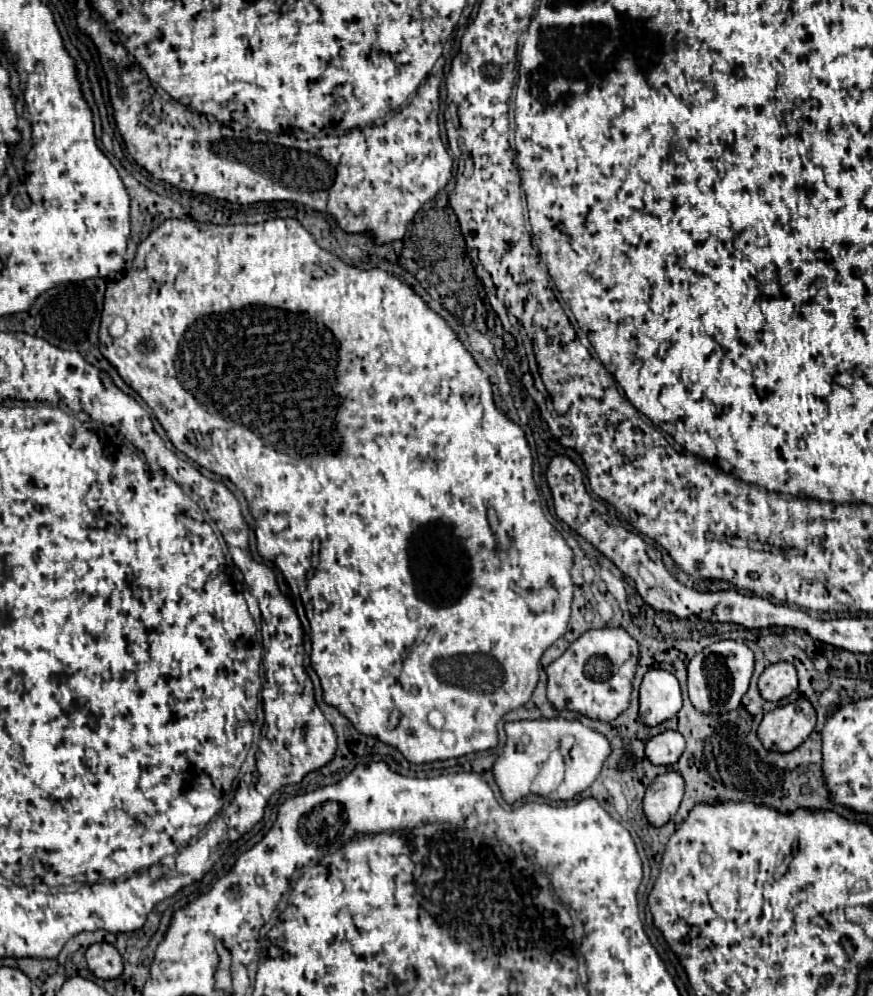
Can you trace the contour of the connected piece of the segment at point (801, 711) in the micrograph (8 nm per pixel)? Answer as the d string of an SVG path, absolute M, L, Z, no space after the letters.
M799 698L765 714L759 726L759 738L767 750L791 752L809 738L815 722L817 712L813 704L807 698Z

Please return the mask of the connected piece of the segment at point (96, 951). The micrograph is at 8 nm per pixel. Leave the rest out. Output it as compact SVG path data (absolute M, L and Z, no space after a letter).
M109 942L91 944L87 948L85 960L87 960L89 970L101 980L117 978L123 972L123 958L121 958L119 950Z

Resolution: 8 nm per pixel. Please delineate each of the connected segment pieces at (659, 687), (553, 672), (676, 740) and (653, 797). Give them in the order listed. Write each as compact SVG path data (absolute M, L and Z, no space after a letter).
M651 670L639 688L639 714L647 726L657 726L673 718L683 704L677 678L667 670Z
M623 626L587 630L547 668L547 698L557 710L575 710L593 720L611 722L627 710L639 664L639 644Z
M665 730L657 736L653 736L647 746L645 746L645 754L653 764L675 764L679 760L679 756L685 750L685 740L679 732L675 730Z
M671 770L659 774L643 798L643 810L653 826L667 824L675 814L685 794L685 780L679 772Z

